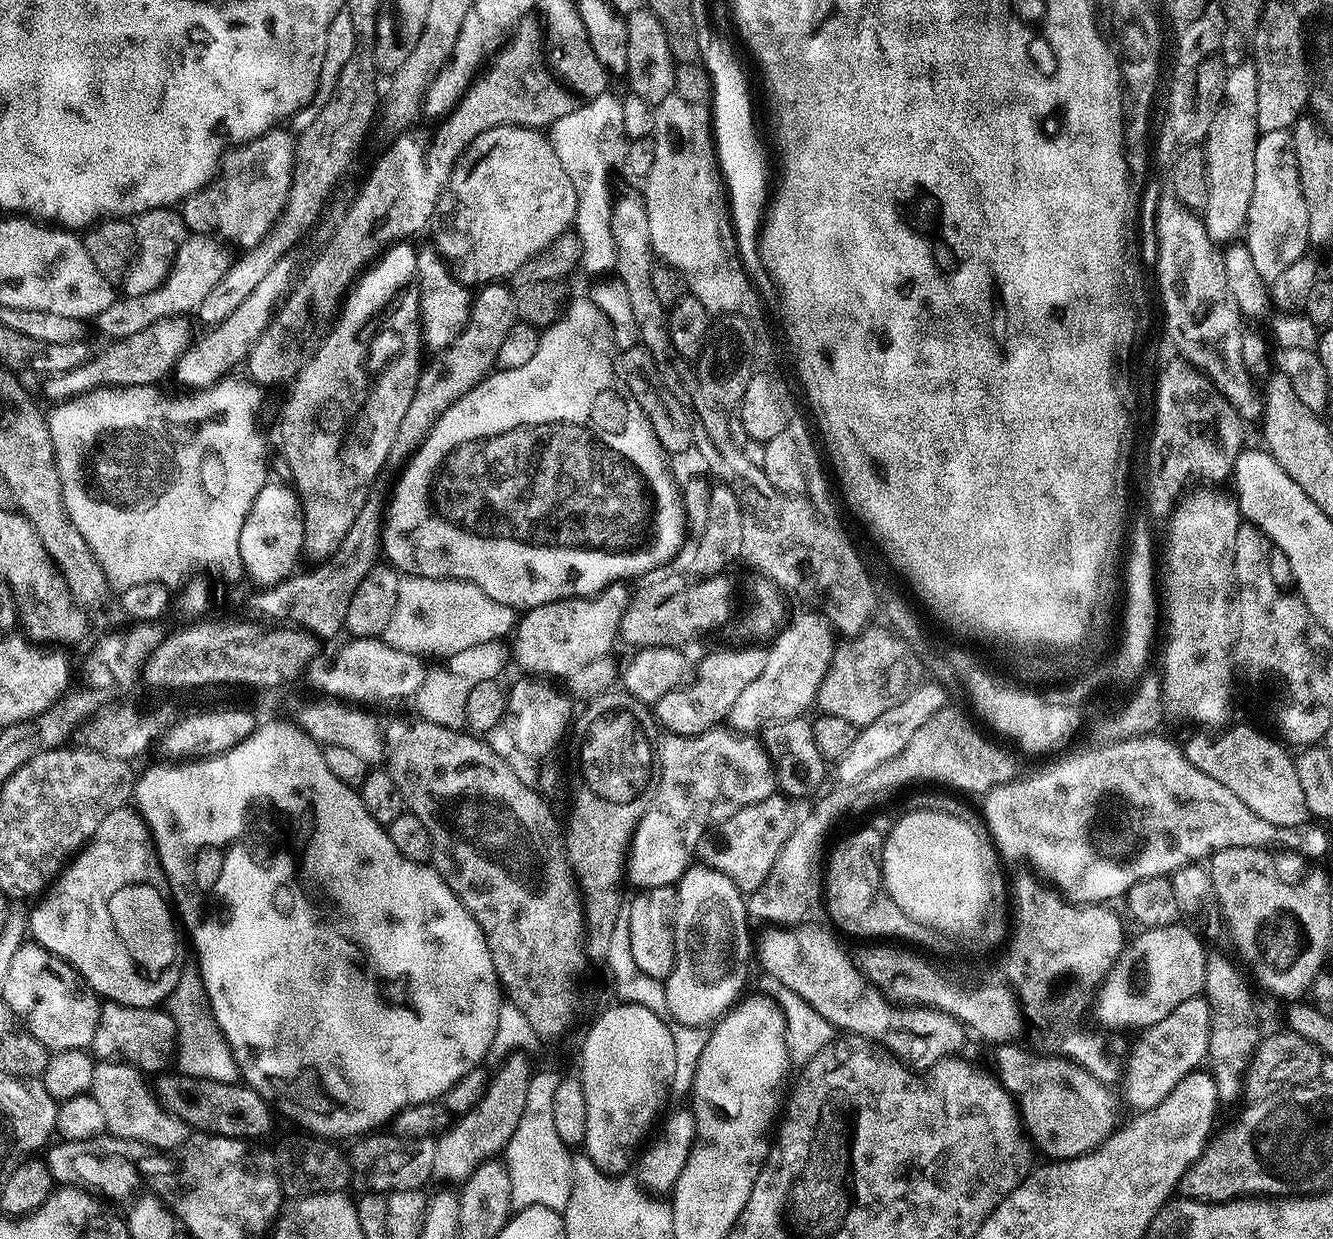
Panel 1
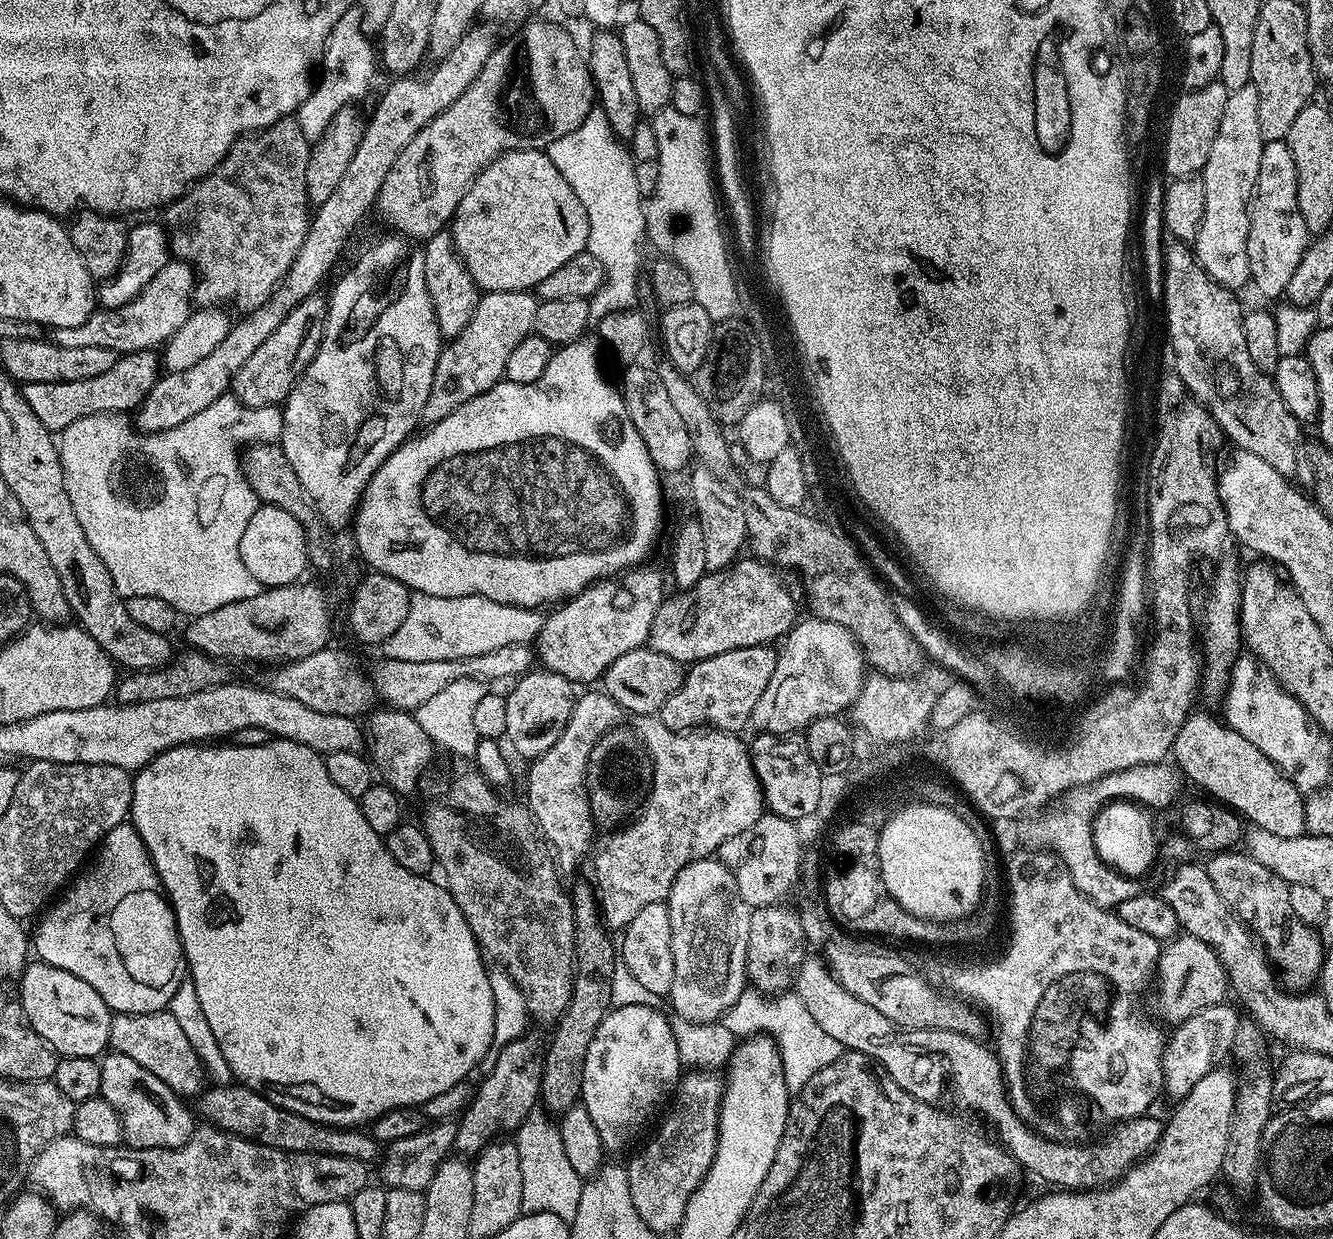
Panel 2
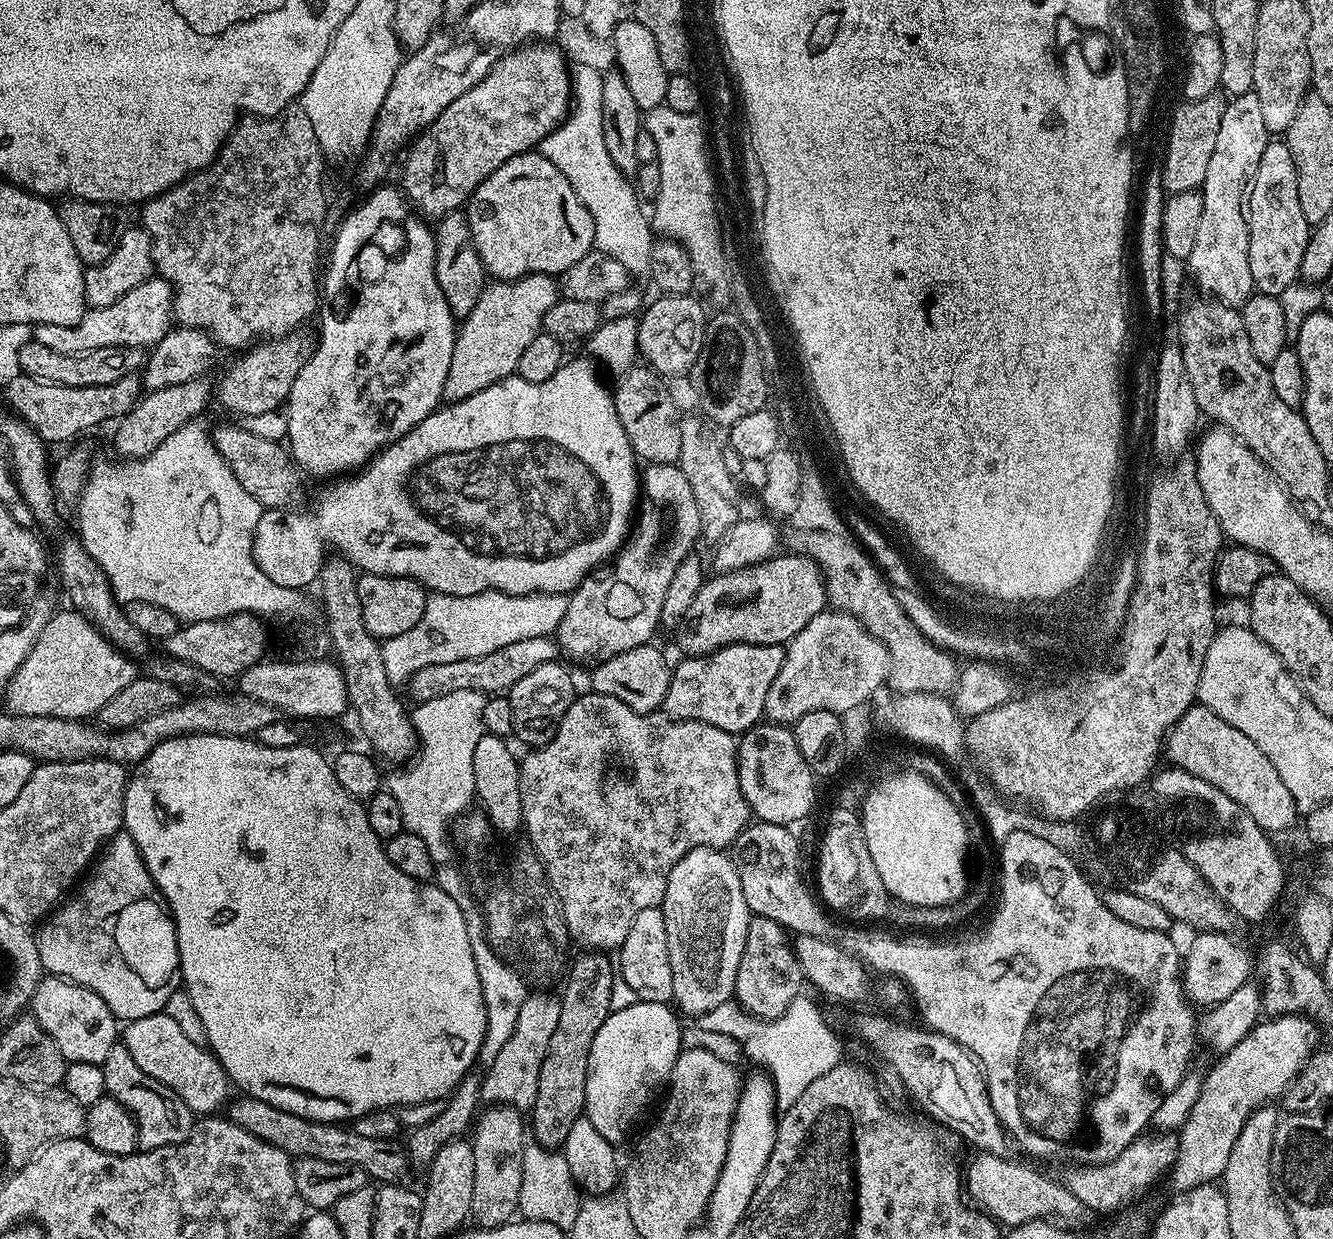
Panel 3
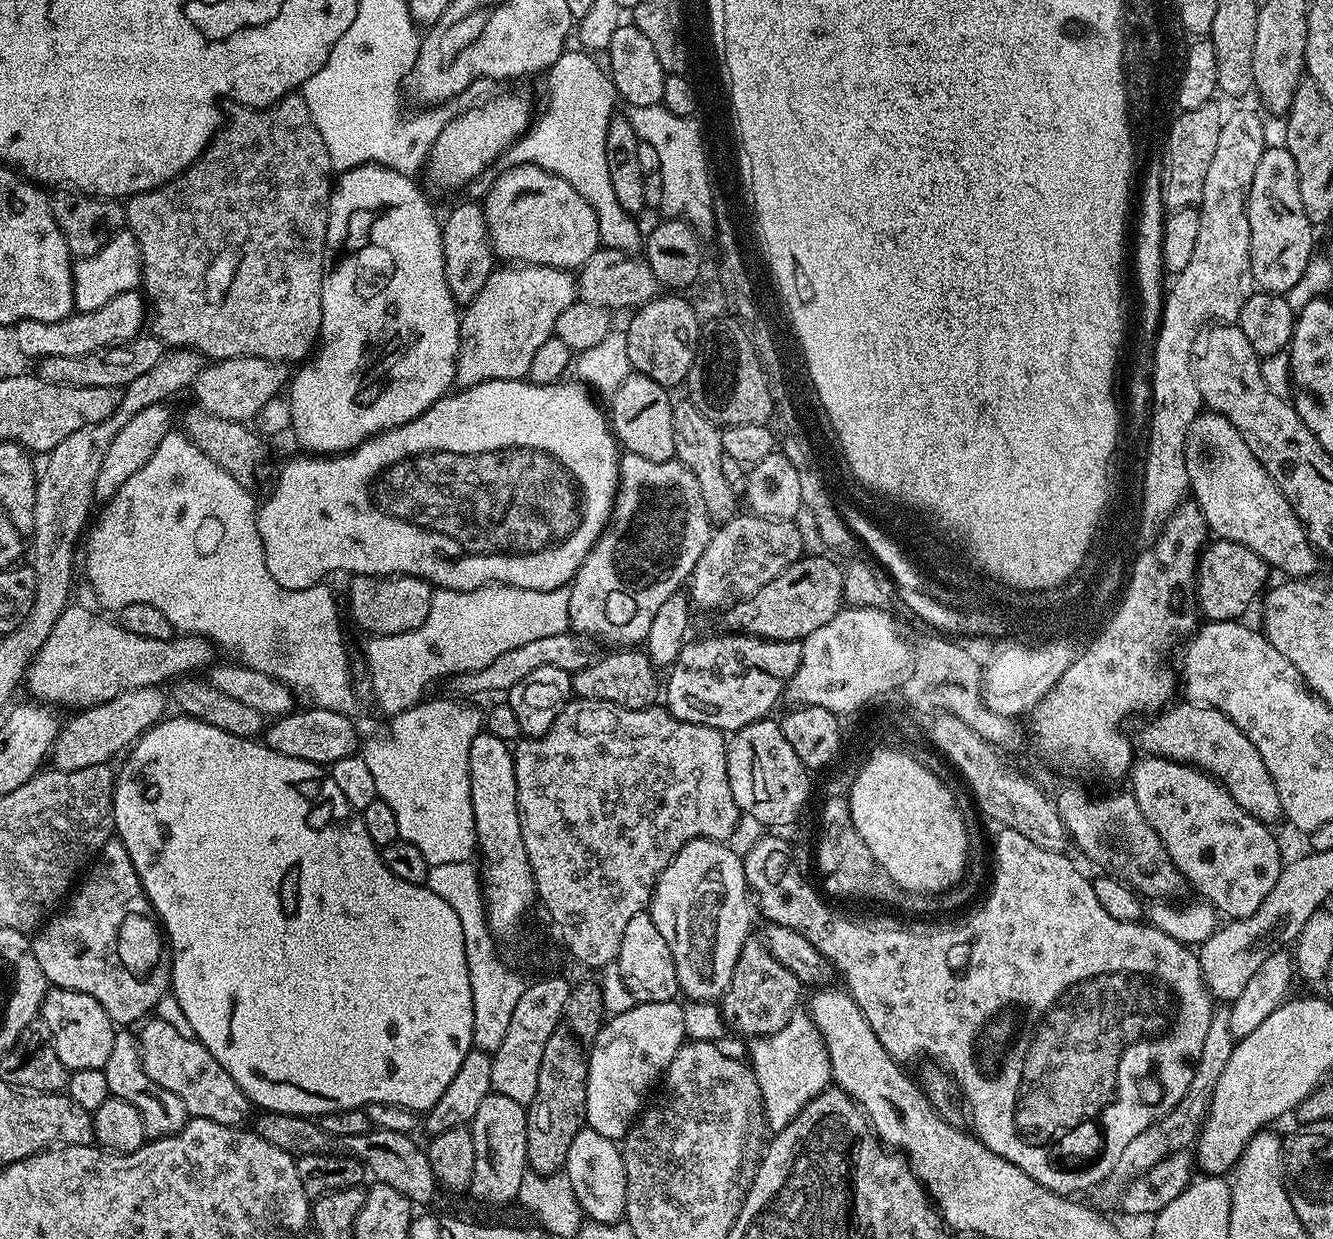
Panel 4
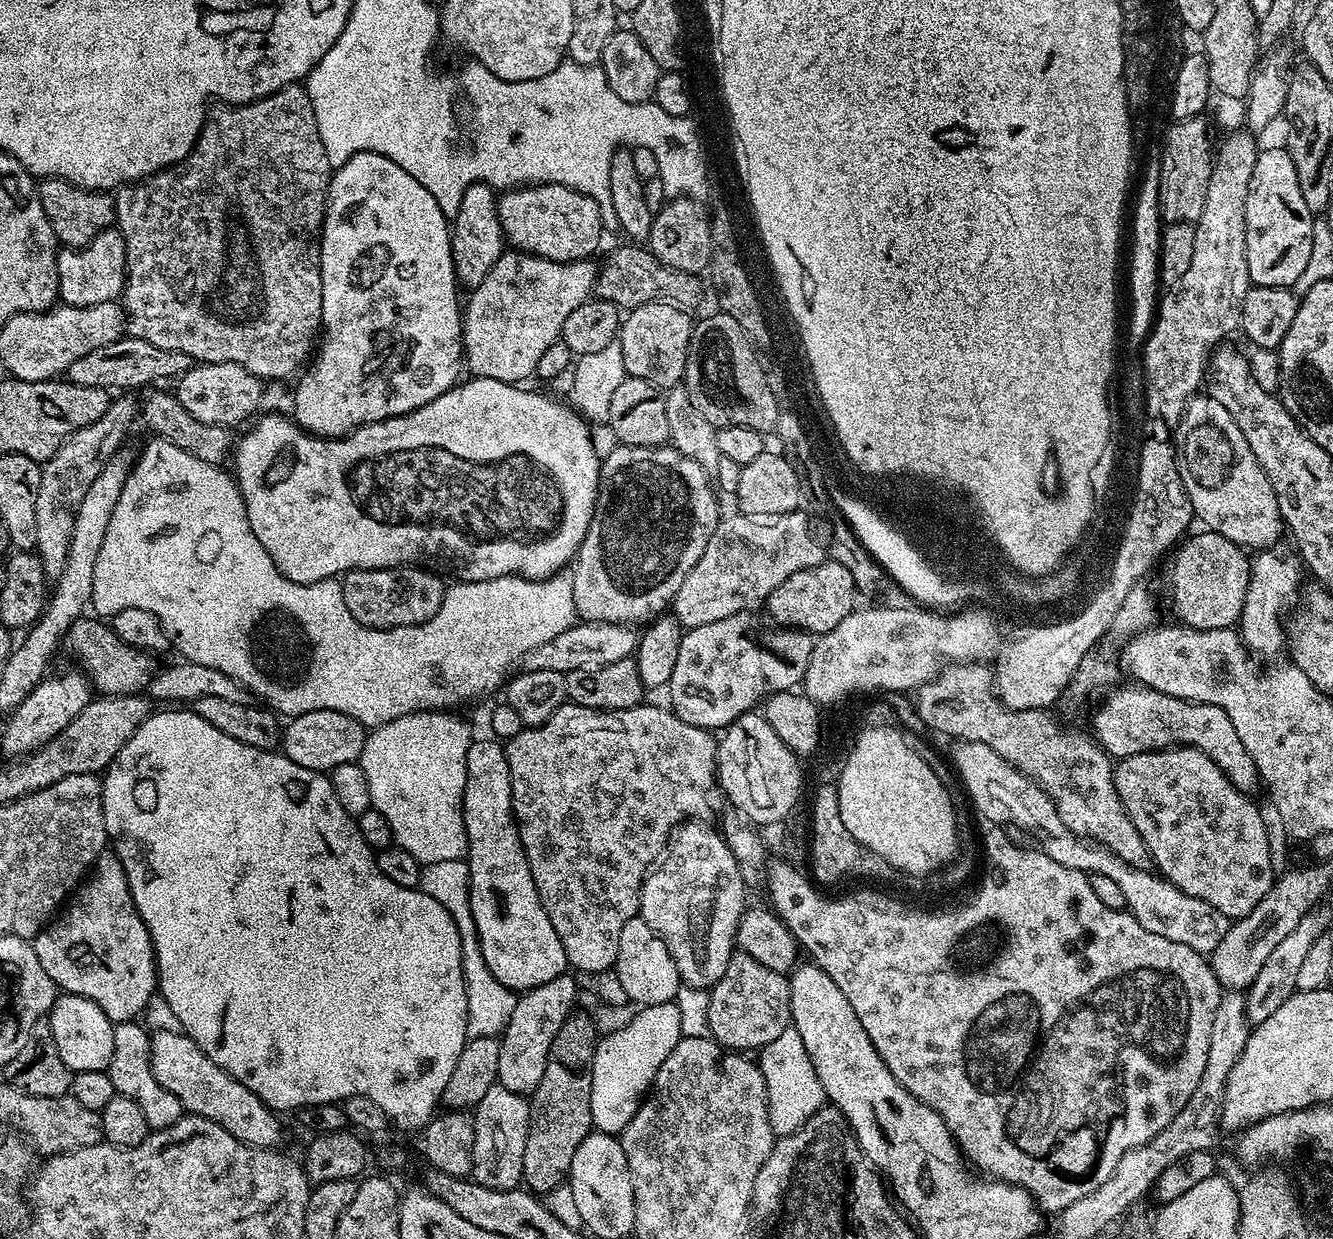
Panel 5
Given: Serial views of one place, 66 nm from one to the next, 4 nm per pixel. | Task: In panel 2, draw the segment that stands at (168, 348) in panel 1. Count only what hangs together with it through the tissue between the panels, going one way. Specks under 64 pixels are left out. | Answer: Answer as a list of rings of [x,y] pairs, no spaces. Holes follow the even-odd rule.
[[[152,350],[130,352],[121,355],[106,370],[106,374],[98,374],[94,378],[86,378],[78,382],[34,382],[23,385],[22,391],[30,410],[38,414],[38,422],[46,426],[53,434],[63,432],[70,422],[78,418],[86,418],[99,412],[129,413],[140,407],[144,395],[154,386],[161,375],[162,364],[157,353]]]

